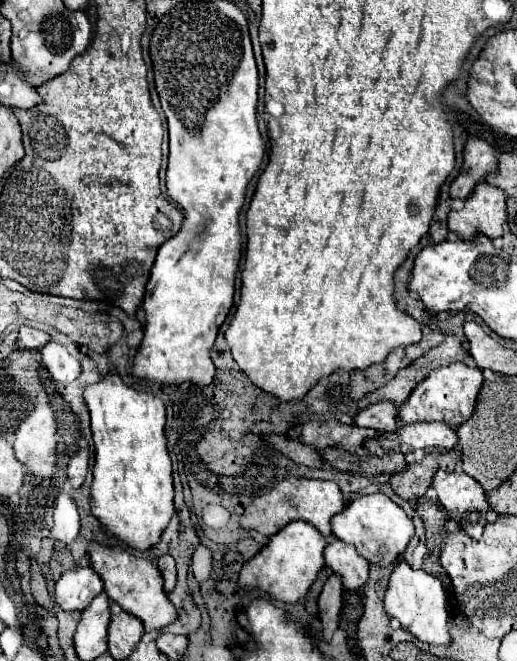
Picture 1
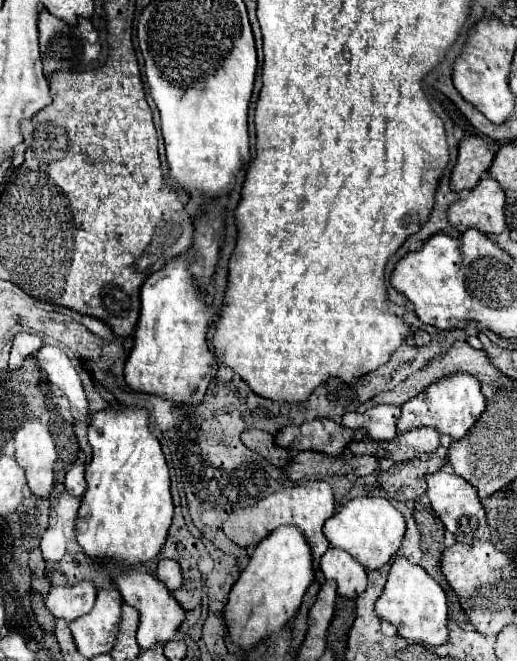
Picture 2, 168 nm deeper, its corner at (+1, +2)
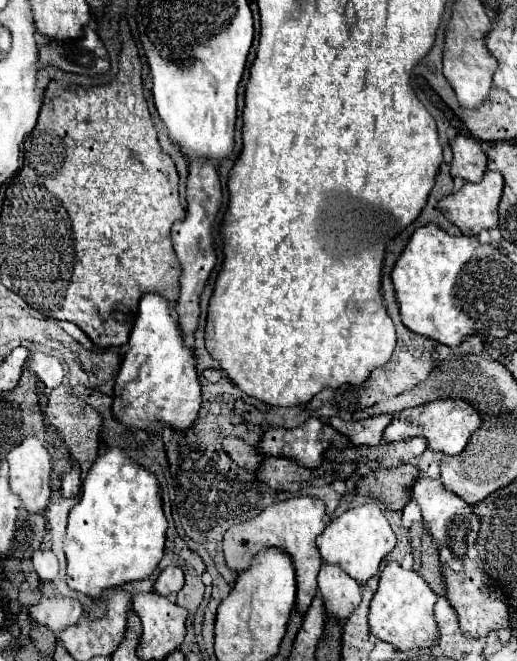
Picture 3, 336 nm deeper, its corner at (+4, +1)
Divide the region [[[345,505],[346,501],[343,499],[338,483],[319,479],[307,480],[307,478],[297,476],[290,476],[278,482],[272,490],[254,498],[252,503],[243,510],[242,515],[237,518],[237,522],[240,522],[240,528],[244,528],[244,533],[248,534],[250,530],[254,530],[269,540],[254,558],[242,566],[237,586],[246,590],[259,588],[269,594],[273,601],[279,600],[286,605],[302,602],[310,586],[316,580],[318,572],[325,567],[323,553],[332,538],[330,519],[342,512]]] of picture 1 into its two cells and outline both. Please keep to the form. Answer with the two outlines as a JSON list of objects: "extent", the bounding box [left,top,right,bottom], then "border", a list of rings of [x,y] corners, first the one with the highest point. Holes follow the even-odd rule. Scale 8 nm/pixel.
[{"extent":[237,476,346,540],"border":[[[290,476],[282,482],[278,482],[272,490],[254,498],[252,503],[243,510],[242,515],[237,518],[237,522],[240,522],[240,528],[244,528],[244,533],[248,534],[250,530],[254,530],[270,539],[289,522],[298,520],[312,524],[322,536],[331,540],[330,519],[342,512],[345,505],[346,501],[343,499],[343,493],[338,483]]]},{"extent":[237,520,330,605],"border":[[[295,520],[267,541],[256,556],[242,566],[237,586],[246,590],[259,588],[269,594],[273,601],[279,600],[286,605],[302,602],[318,572],[325,567],[323,553],[330,540],[322,536],[312,524]]]}]

